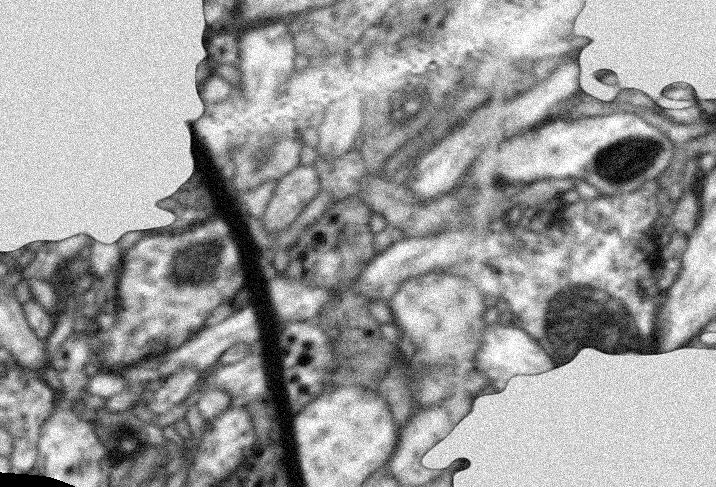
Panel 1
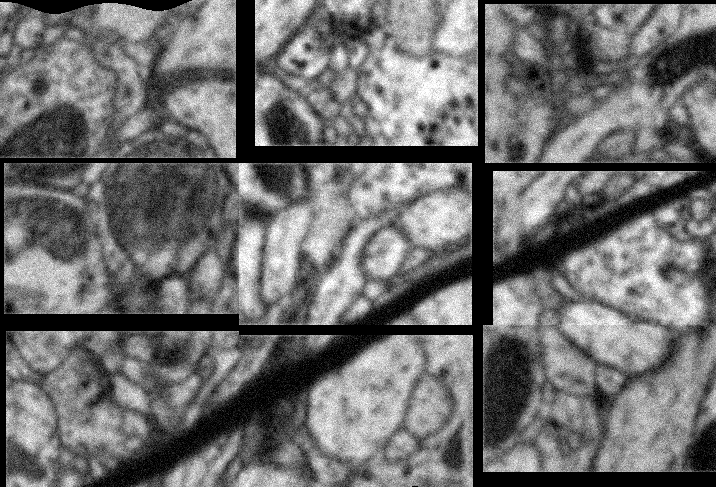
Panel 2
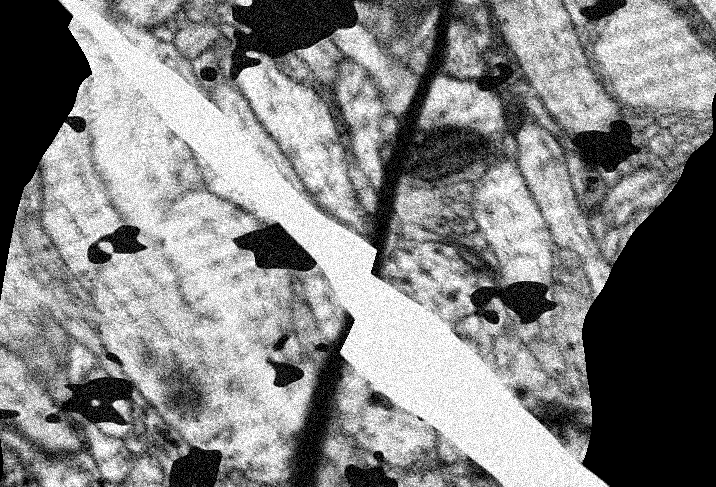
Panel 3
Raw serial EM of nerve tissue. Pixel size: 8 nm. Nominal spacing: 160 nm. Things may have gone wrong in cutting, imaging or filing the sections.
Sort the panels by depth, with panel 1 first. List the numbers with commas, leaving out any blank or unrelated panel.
1, 2, 3

